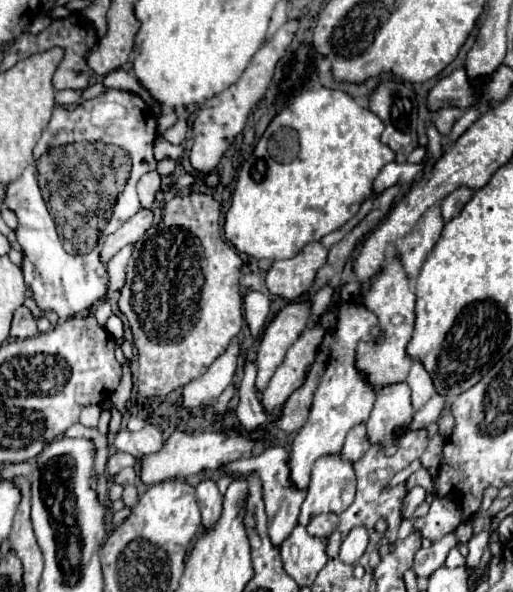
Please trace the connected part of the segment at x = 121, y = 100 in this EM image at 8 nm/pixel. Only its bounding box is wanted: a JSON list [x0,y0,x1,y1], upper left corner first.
[36,89,156,201]

